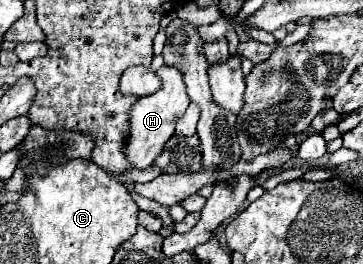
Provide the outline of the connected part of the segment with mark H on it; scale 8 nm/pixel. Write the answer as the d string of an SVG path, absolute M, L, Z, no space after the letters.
M163 64L157 70L157 76L161 78L161 90L157 90L151 96L139 98L131 110L131 130L129 130L127 144L125 144L125 156L129 156L131 164L139 170L149 168L155 162L155 158L161 154L161 148L165 146L165 142L173 136L175 122L181 118L181 114L187 110L187 106L191 102L187 96L187 90L185 90L183 74L175 66Z

